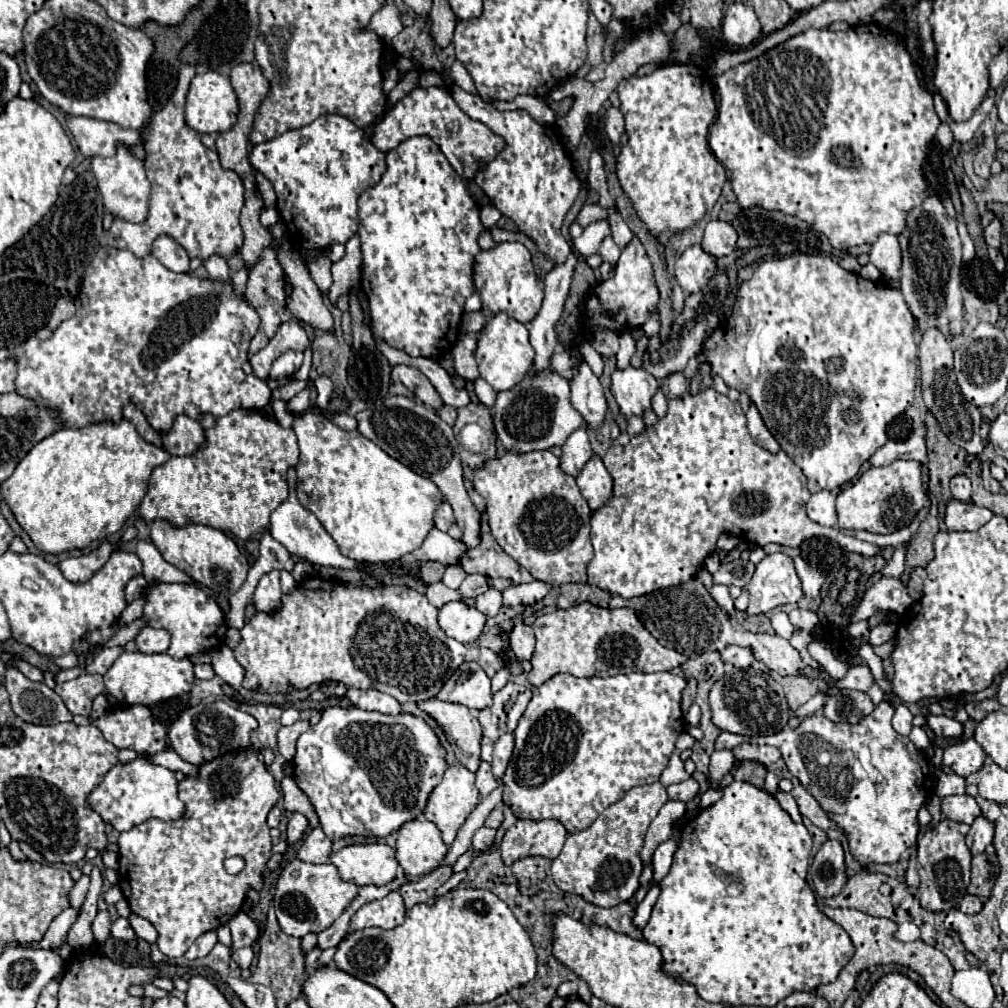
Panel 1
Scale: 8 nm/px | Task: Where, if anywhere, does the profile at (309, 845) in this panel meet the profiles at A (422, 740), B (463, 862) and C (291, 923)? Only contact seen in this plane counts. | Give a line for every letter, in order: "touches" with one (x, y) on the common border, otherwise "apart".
A: touches (325, 834)
B: apart
C: touches (311, 862)

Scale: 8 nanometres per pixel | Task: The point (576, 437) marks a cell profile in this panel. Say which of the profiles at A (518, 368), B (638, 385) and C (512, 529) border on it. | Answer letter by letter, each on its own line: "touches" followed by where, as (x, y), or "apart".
A: apart
B: apart
C: touches (563, 470)

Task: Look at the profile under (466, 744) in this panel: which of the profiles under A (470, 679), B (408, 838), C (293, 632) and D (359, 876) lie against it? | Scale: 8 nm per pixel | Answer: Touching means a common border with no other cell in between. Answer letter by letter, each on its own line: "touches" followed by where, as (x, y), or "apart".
A: touches (456, 703)
B: apart
C: touches (426, 699)
D: apart

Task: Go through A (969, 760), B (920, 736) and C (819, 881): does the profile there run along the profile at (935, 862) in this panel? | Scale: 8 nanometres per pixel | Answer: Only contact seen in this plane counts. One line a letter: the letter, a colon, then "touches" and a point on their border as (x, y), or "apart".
A: apart
B: apart
C: apart

